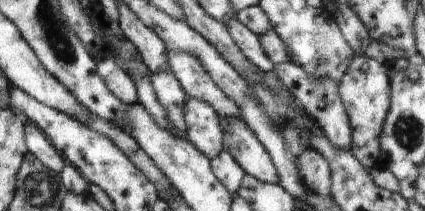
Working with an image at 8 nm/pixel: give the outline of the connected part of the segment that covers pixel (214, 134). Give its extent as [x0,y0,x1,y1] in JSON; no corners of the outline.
[184,96,224,160]

